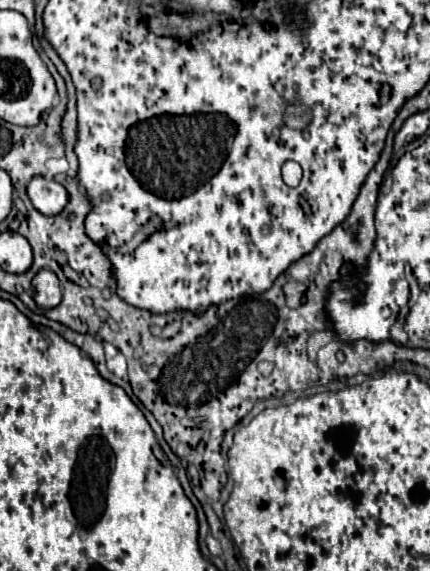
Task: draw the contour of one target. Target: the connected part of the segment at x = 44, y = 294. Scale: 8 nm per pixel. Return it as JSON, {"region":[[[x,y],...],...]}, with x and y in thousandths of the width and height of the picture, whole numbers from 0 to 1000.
{"region":[[[91,473],[77,487],[77,508],[81,508],[81,529],[95,539],[123,539],[142,529],[142,501],[137,487],[119,473]]]}

